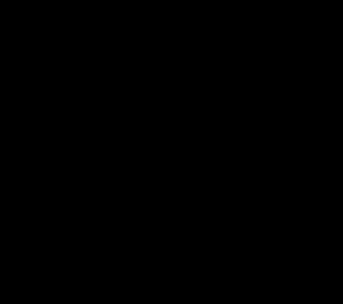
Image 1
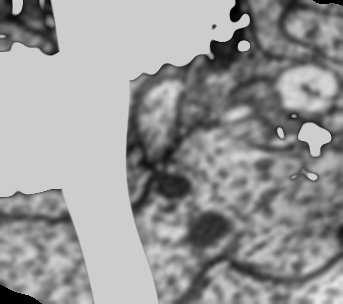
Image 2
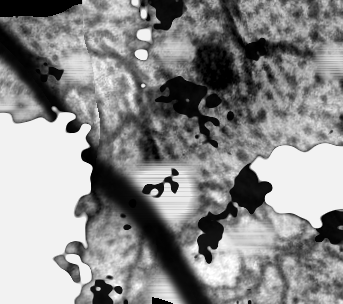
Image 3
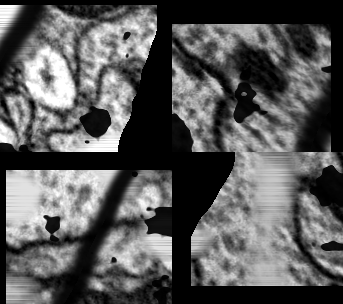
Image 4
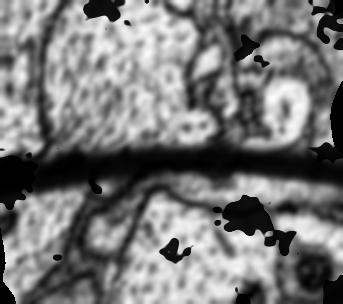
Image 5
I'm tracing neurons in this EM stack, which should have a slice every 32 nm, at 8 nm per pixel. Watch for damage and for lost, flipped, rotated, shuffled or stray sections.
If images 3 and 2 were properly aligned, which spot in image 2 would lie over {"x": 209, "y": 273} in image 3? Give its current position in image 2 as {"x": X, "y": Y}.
{"x": 306, "y": 74}

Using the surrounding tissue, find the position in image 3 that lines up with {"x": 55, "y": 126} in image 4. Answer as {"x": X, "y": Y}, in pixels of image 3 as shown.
{"x": 256, "y": 269}

